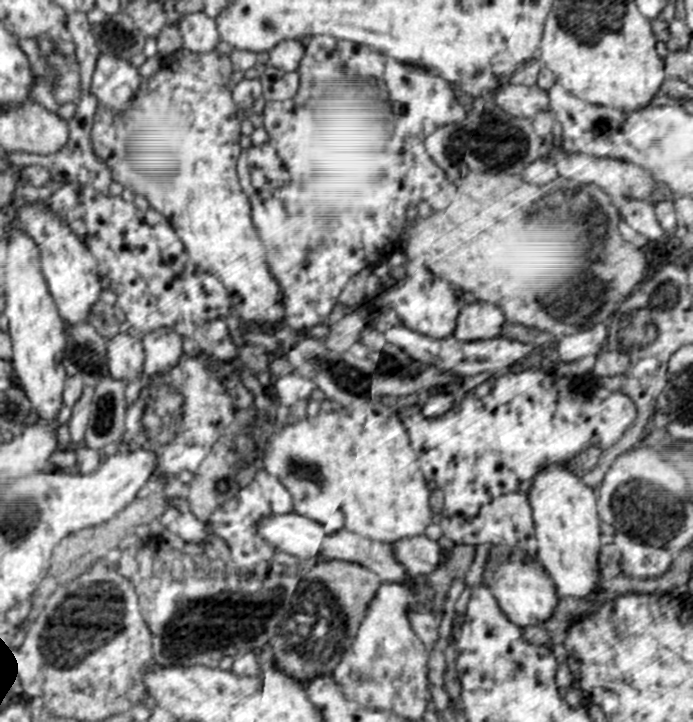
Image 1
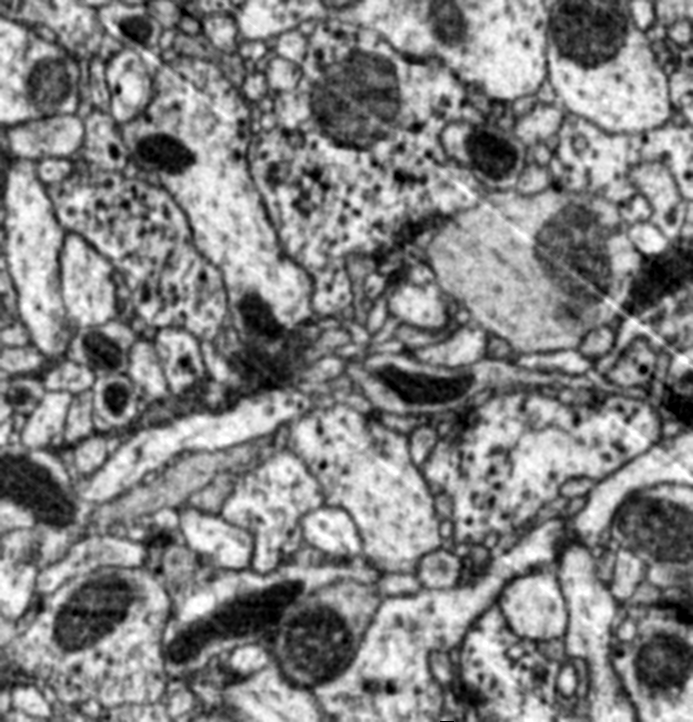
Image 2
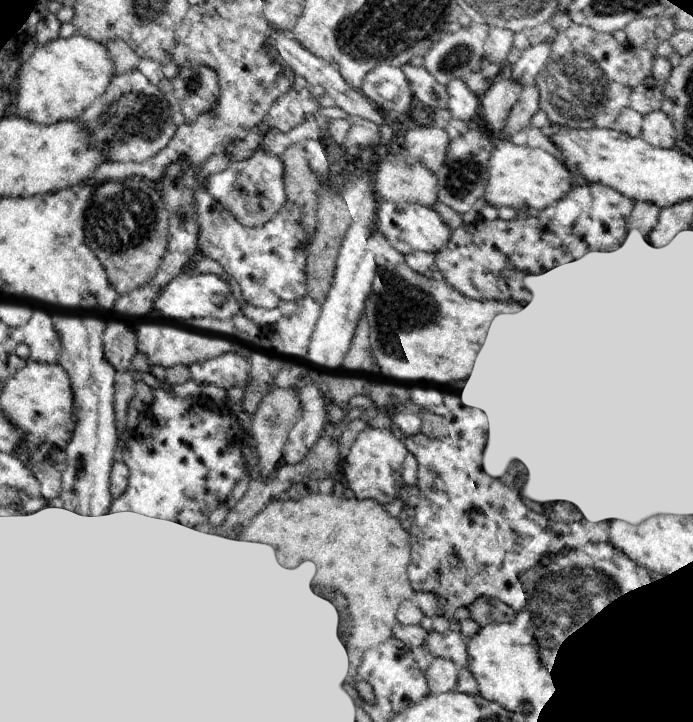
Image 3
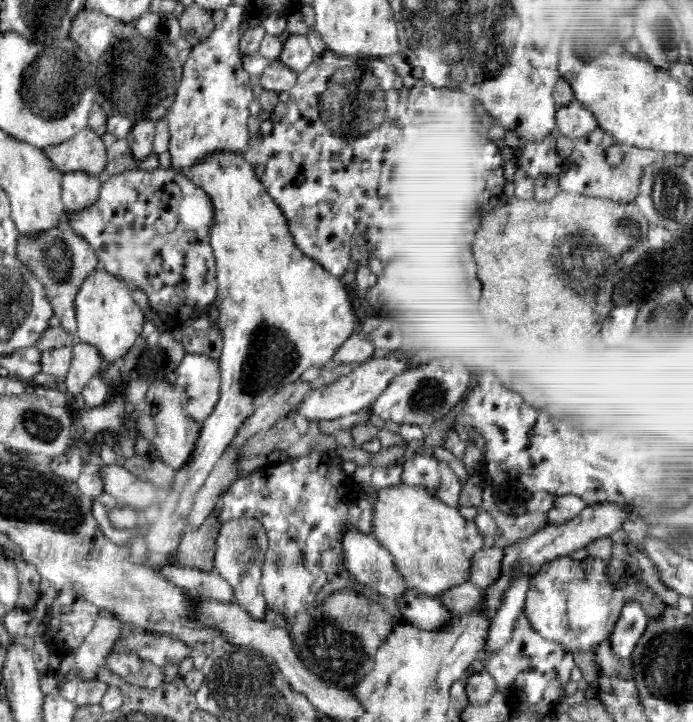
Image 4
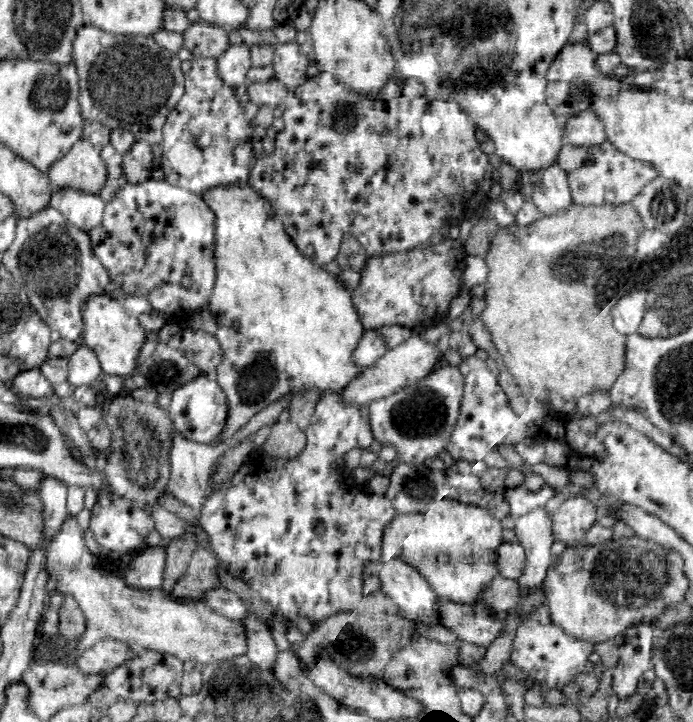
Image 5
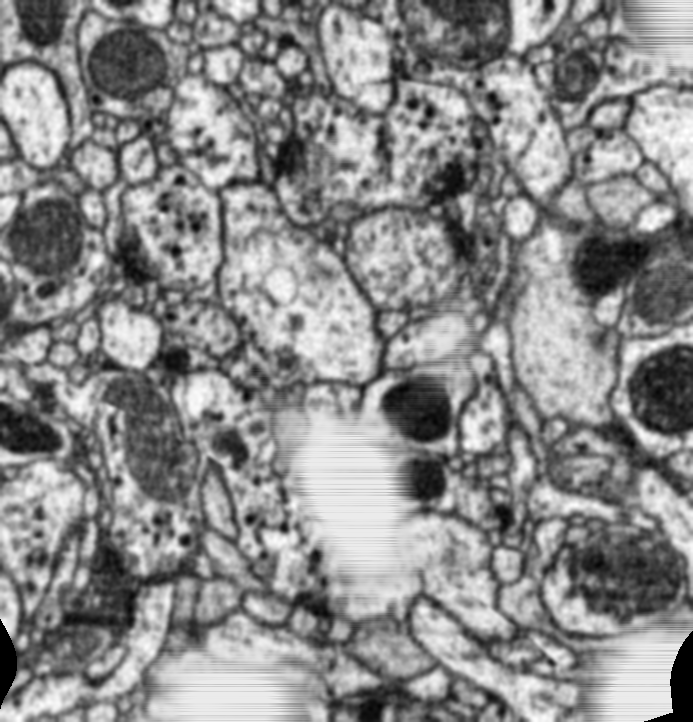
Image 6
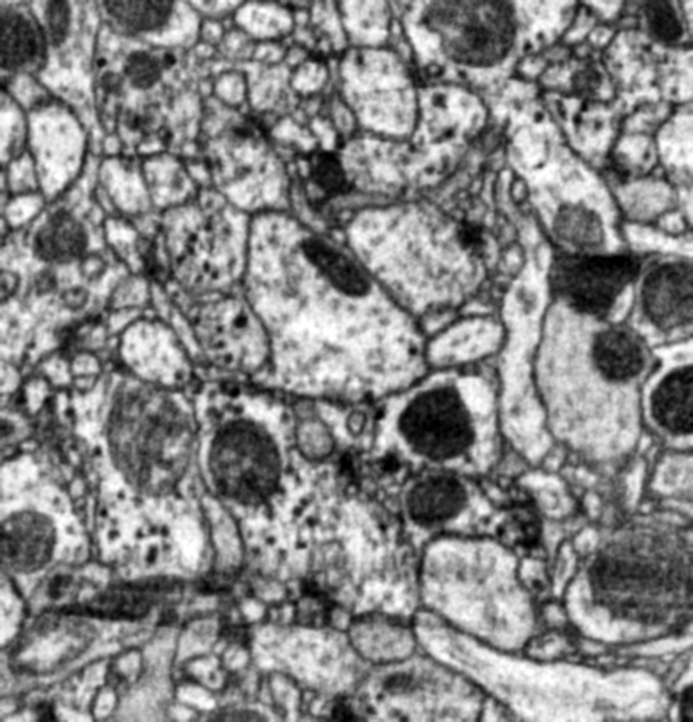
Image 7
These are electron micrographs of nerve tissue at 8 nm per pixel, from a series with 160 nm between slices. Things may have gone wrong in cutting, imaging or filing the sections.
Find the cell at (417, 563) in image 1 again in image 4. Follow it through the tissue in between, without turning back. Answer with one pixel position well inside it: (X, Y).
(487, 569)

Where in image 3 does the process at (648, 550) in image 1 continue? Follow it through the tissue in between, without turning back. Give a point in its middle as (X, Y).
(1, 469)

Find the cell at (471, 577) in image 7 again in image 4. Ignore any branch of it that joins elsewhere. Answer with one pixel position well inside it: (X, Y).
(433, 545)

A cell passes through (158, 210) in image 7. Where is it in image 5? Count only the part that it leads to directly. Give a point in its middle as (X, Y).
(138, 163)

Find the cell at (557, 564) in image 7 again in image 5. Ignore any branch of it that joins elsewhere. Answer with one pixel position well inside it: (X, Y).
(575, 518)

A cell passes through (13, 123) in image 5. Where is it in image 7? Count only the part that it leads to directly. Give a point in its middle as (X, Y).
(56, 137)

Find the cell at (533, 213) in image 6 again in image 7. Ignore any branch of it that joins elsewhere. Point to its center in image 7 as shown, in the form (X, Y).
(528, 298)

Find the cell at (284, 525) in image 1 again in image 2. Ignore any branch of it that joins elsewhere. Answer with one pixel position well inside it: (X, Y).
(330, 530)

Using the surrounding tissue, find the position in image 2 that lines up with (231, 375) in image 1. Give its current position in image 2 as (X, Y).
(236, 363)

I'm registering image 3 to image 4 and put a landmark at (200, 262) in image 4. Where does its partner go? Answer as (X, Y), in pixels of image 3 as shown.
(500, 292)

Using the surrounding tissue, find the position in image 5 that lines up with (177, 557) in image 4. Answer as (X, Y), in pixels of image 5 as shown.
(169, 566)

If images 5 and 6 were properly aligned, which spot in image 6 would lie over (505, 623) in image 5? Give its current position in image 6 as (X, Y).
(509, 639)

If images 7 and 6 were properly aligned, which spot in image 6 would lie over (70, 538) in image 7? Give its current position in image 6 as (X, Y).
(82, 545)

